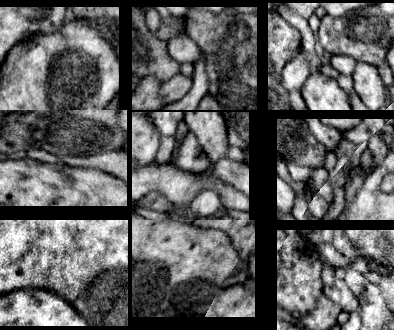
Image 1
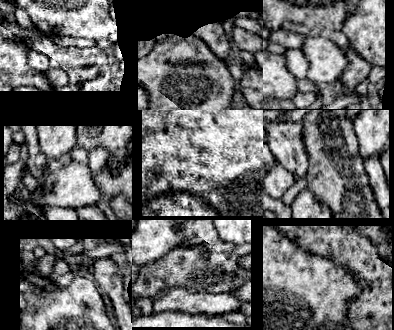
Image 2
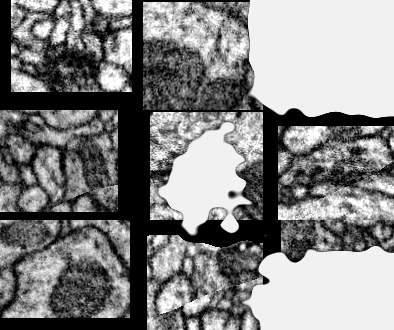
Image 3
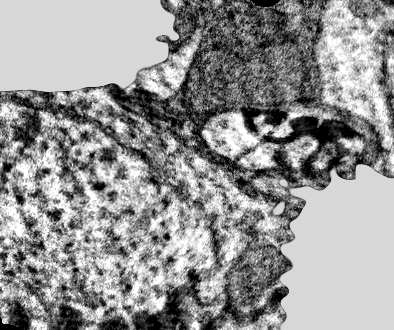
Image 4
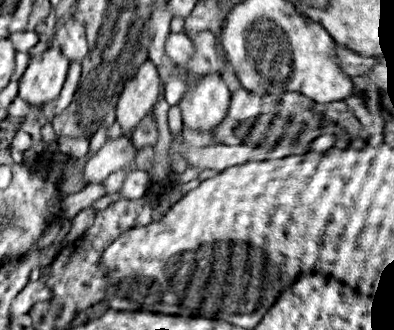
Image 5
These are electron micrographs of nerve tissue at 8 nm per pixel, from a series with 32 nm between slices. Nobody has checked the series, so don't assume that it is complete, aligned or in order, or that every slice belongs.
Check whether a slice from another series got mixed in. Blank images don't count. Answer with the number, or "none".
4

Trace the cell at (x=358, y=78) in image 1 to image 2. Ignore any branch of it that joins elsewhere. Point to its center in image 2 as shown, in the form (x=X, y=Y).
(x=327, y=64)

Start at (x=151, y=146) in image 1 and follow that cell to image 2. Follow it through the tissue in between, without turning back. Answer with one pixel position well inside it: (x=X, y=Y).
(x=239, y=226)

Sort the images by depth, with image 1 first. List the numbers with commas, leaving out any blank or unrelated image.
1, 5, 3, 2

